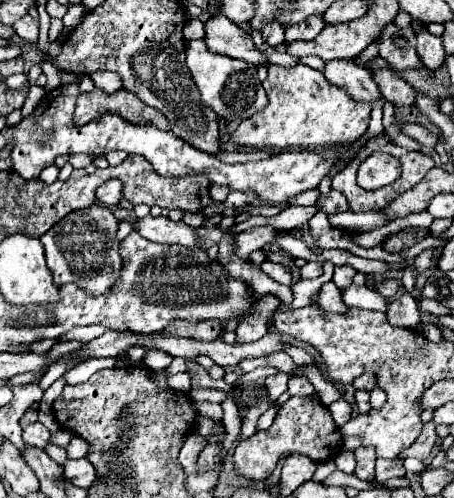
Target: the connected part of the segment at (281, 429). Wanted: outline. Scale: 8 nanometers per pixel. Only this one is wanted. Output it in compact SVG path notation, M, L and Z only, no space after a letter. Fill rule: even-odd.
M289 397L281 405L281 409L269 429L257 431L251 437L241 439L237 443L233 461L235 461L235 469L239 475L247 477L249 481L265 481L267 477L271 477L271 473L277 465L277 459L283 453L297 451L297 453L303 453L303 455L311 457L313 461L321 463L321 461L333 459L341 451L341 445L343 445L341 433L339 433L337 425L333 423L329 411L319 401L305 401L305 397Z

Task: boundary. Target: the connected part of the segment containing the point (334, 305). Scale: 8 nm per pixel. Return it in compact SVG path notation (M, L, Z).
M327 281L319 289L317 305L321 305L323 311L337 311L337 313L345 313L345 309L347 309L347 305L341 299L341 289L333 281Z

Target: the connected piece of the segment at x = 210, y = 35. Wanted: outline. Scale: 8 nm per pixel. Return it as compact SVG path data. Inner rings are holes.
M221 13L209 17L205 21L205 45L213 53L229 55L235 59L243 59L251 65L261 65L265 61L265 55L253 47L251 35L243 31L233 21L225 19Z

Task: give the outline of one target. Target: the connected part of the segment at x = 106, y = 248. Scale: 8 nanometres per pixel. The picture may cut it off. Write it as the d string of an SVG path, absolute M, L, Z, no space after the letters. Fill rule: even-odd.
M93 203L91 207L71 211L59 223L55 223L53 229L41 235L39 241L45 247L47 267L53 273L55 285L77 283L87 295L111 293L123 269L123 259L119 253L121 241L117 239L117 231L119 221L111 213L111 209Z

